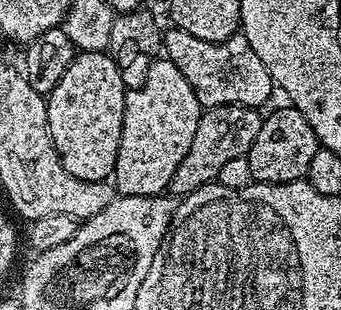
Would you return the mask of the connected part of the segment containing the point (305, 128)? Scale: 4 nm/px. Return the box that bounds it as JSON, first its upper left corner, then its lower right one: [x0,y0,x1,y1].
[246,104,320,184]

